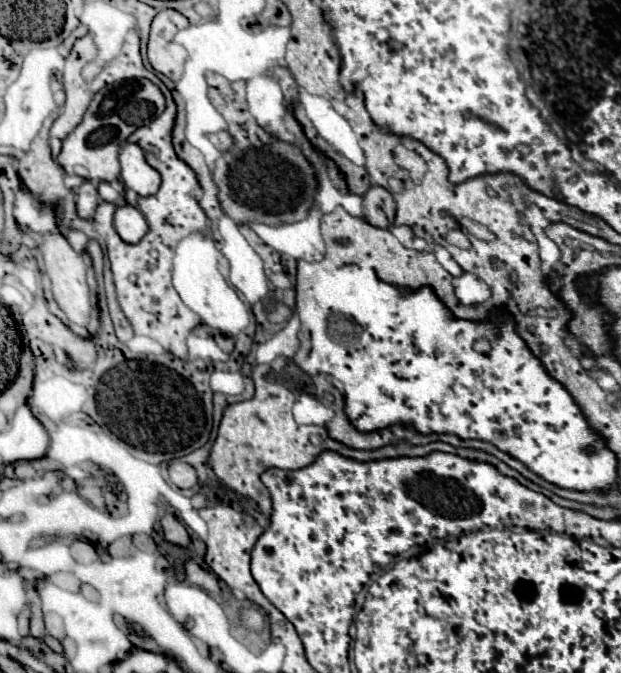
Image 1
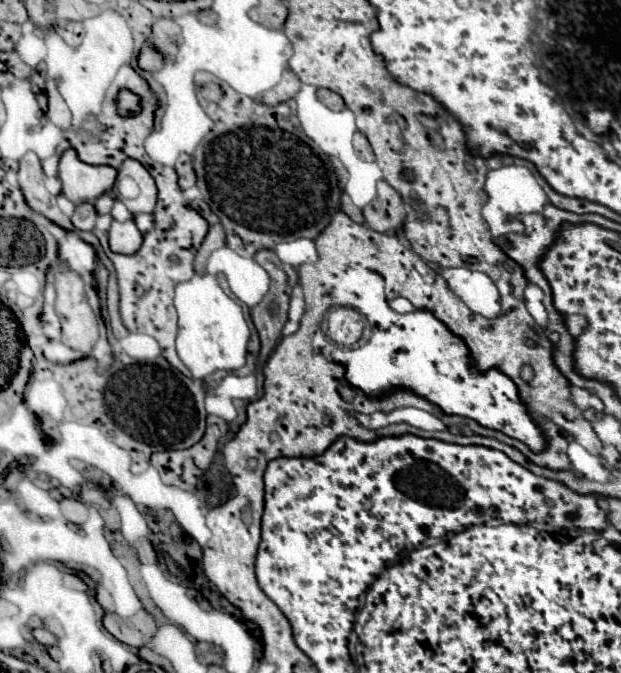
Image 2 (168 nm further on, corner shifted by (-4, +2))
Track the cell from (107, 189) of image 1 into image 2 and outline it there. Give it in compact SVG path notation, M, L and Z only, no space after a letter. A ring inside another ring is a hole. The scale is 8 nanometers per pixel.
M104 194L104 196L100 196L100 198L94 202L94 208L96 208L98 214L110 214L112 204L114 204L114 198L112 198L110 194Z

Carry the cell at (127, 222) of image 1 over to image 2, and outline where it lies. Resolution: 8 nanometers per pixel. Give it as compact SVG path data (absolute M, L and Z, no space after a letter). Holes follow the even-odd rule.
M114 220L108 230L108 244L112 252L134 254L142 246L142 232L136 228L134 220L128 222Z

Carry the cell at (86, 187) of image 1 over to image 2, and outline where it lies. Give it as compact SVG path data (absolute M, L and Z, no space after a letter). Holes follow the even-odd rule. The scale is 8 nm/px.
M80 204L80 206L76 206L76 210L74 210L72 224L74 224L74 228L78 228L78 230L92 230L96 218L98 218L98 214L96 214L96 210L94 210L92 204Z

